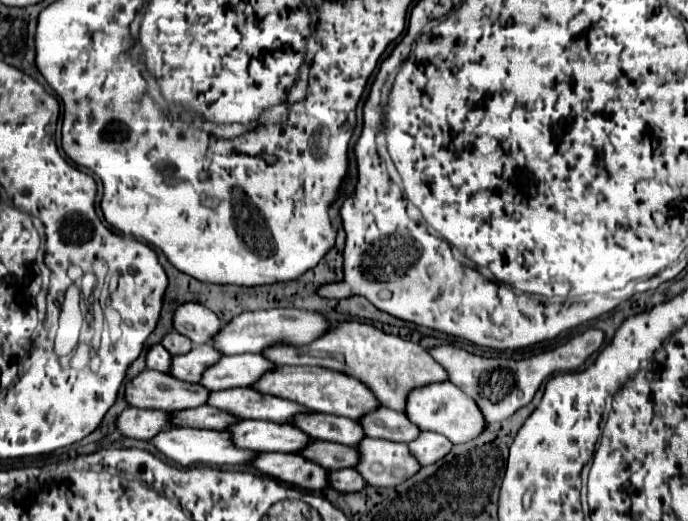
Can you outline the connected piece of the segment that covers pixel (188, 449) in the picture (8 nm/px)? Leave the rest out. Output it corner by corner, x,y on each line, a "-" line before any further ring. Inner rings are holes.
172,428
164,430
158,436
150,440
166,458
174,460
182,466
192,464
210,464
210,466
236,466
236,464
250,464
256,460
254,450
240,450
234,446
232,438
228,438
228,432
218,430
196,430
196,428

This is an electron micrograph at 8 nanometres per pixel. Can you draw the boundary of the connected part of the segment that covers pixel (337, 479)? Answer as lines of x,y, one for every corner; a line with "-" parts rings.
352,468
330,472
330,482
332,482
332,488
338,492
356,492
366,486
366,482
360,478
358,470
352,470

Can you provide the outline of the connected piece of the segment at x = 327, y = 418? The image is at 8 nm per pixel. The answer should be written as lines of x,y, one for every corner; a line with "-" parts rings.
300,414
294,424
312,438
340,442
346,446
358,446
360,438
366,436
356,420
330,414

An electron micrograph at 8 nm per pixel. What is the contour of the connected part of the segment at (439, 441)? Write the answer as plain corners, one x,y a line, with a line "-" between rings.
422,432
408,446
410,446
410,452
418,458
418,462
422,466
442,460
452,450
452,442
440,434
434,434
434,432

